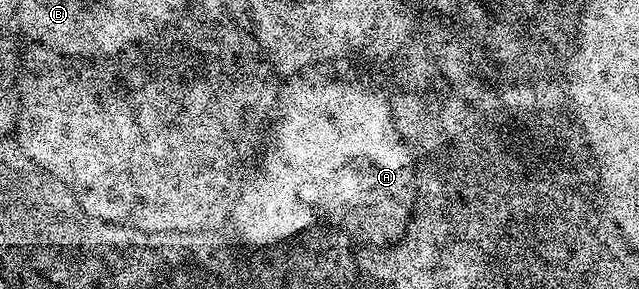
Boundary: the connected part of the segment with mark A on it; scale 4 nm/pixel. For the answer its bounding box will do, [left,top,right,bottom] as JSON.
[231,59,418,251]

